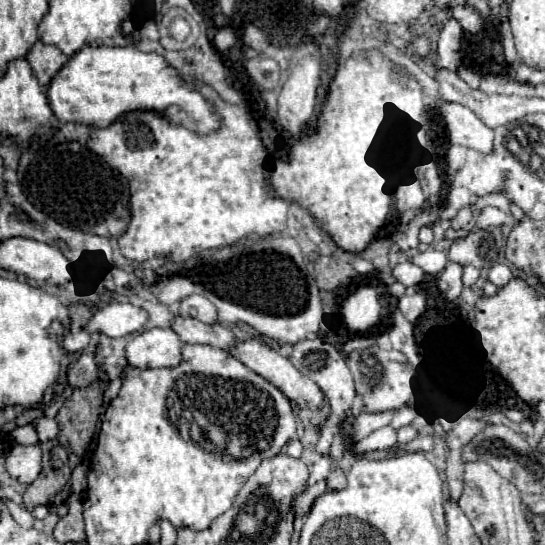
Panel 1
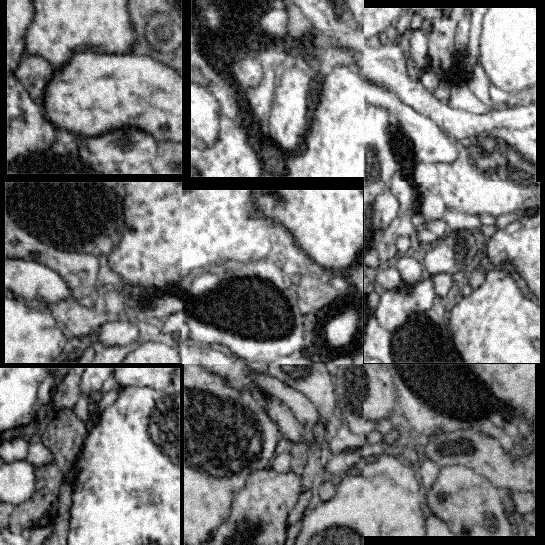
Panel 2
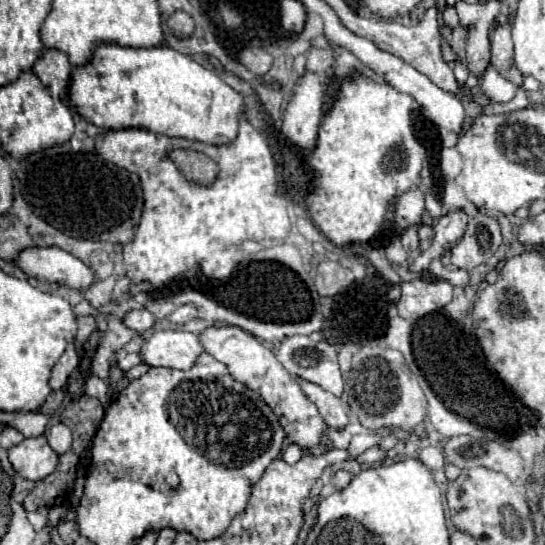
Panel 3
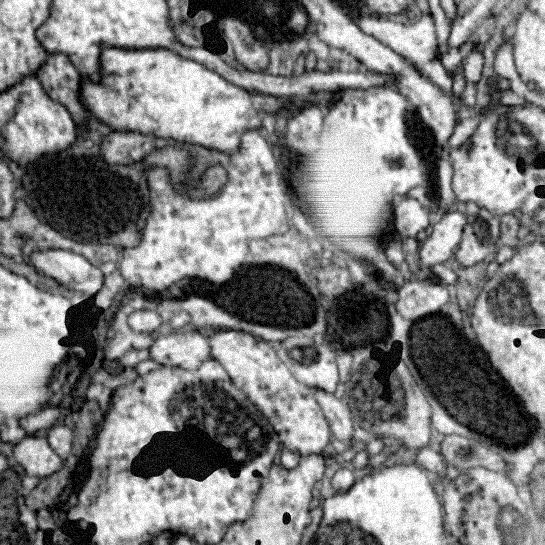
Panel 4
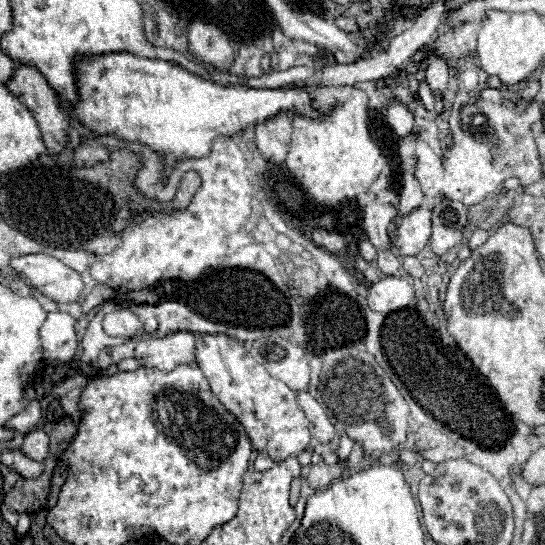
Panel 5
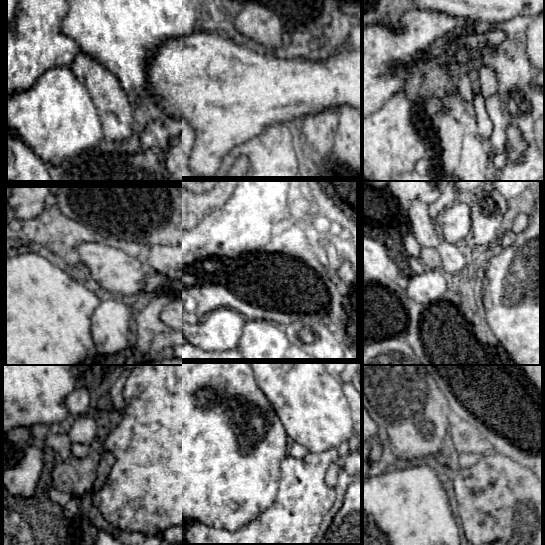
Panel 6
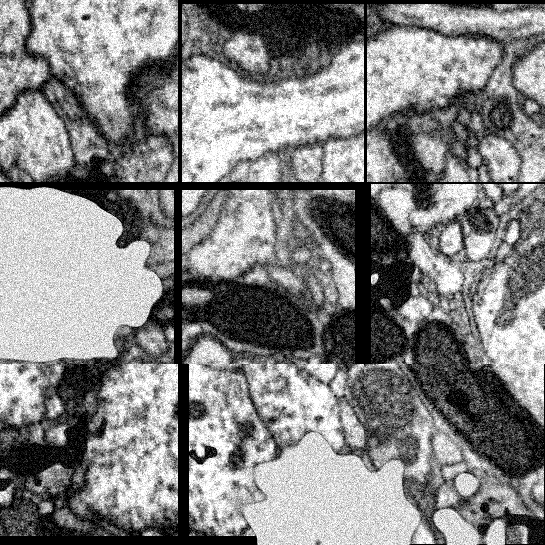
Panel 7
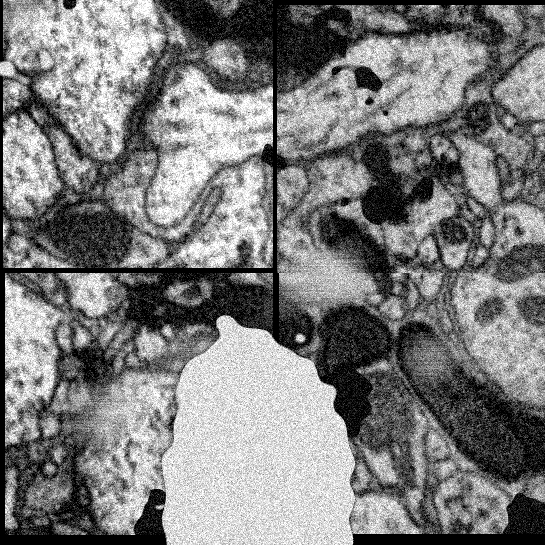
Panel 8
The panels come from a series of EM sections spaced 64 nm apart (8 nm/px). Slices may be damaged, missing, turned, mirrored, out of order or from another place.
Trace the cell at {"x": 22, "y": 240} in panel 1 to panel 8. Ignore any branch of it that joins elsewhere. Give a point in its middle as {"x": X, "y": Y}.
{"x": 96, "y": 293}

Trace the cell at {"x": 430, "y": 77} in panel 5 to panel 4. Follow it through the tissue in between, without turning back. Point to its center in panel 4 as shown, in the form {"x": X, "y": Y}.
{"x": 472, "y": 71}

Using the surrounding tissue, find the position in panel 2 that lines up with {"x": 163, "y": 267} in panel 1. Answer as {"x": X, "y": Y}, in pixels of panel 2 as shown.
{"x": 150, "y": 281}

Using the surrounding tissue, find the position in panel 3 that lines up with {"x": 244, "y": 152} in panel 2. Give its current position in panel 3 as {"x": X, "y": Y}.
{"x": 256, "y": 145}

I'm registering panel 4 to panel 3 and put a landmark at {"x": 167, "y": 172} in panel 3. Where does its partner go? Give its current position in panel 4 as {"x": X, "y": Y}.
{"x": 167, "y": 172}

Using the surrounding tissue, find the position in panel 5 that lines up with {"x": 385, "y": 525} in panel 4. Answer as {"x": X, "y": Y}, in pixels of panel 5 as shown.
{"x": 364, "y": 520}

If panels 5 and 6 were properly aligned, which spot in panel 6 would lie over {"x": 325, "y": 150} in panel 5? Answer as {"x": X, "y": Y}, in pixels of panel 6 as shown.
{"x": 373, "y": 136}

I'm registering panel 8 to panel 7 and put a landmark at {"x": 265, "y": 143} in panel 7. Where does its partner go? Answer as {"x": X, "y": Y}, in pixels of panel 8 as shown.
{"x": 245, "y": 147}

